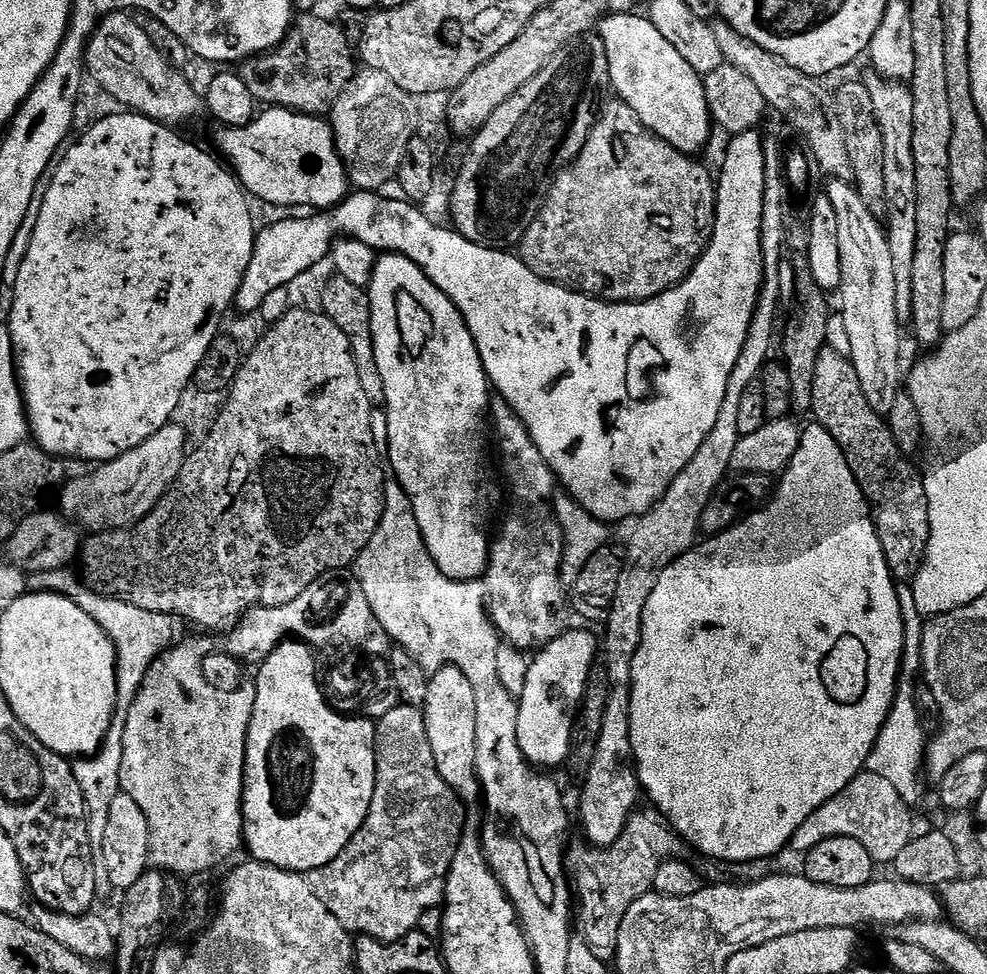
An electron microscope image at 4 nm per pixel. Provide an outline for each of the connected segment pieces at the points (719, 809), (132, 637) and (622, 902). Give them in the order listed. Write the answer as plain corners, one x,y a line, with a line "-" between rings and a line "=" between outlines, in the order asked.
815,422
809,424
809,428
805,427
800,433
796,453
779,473
780,481
777,484
775,481
770,499
760,506
765,508
749,511
731,528
717,536
707,537
703,541
705,544
697,543
689,548
655,577
640,618
636,653
632,656
626,744
630,752
632,748
632,756
636,759
635,779
643,795
644,792
648,795
649,802
668,819
669,826
686,843
693,844
702,855
712,860
725,860
728,864
764,860
783,848
787,849
800,824
857,776
862,762
860,758
856,759
856,736
862,735
864,728
866,732
864,712
870,718
876,710
873,705
864,710
862,705
856,704
856,698
866,702
875,695
874,702
879,707
886,702
887,693
895,692
901,669
902,628
894,619
898,608
897,585
878,542
876,527
844,493
844,484
840,481
842,464
830,434
=
66,570
37,571
34,577
38,582
39,591
54,592
57,596
64,596
79,608
93,625
99,627
110,642
112,640
116,643
114,671
117,674
117,697
129,697
135,691
145,669
173,643
174,637
172,637
171,630
168,629
169,617
160,616
156,612
147,612
138,606
130,606
111,596
99,596
96,592
85,588
77,575
76,577
70,576
=
635,822
608,847
589,847
572,864
572,892
576,895
576,924
583,943
593,950
615,945
623,915
636,899
649,895
662,855

